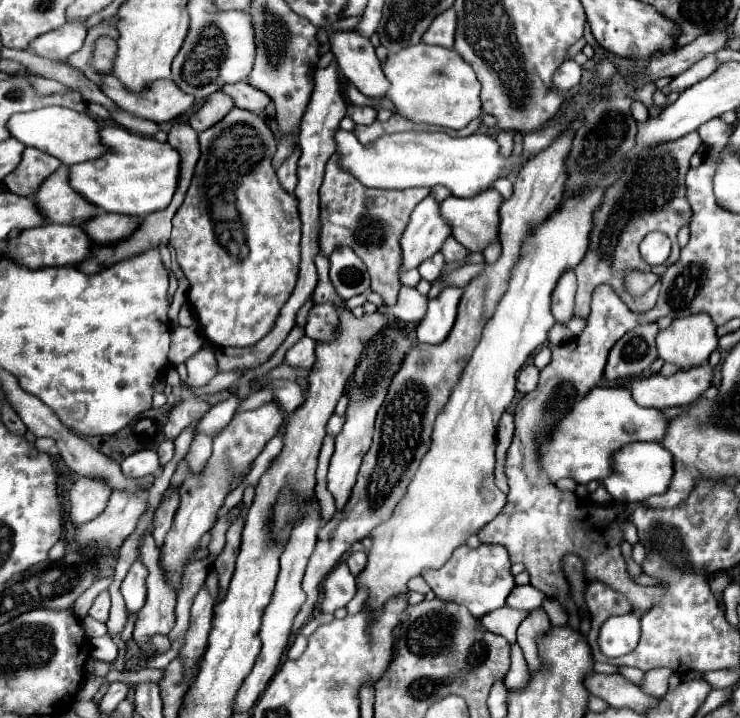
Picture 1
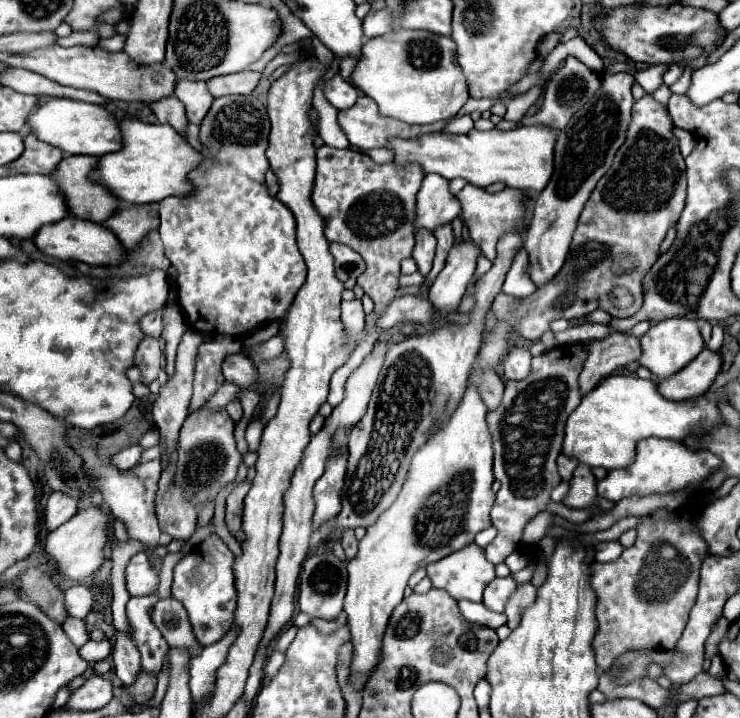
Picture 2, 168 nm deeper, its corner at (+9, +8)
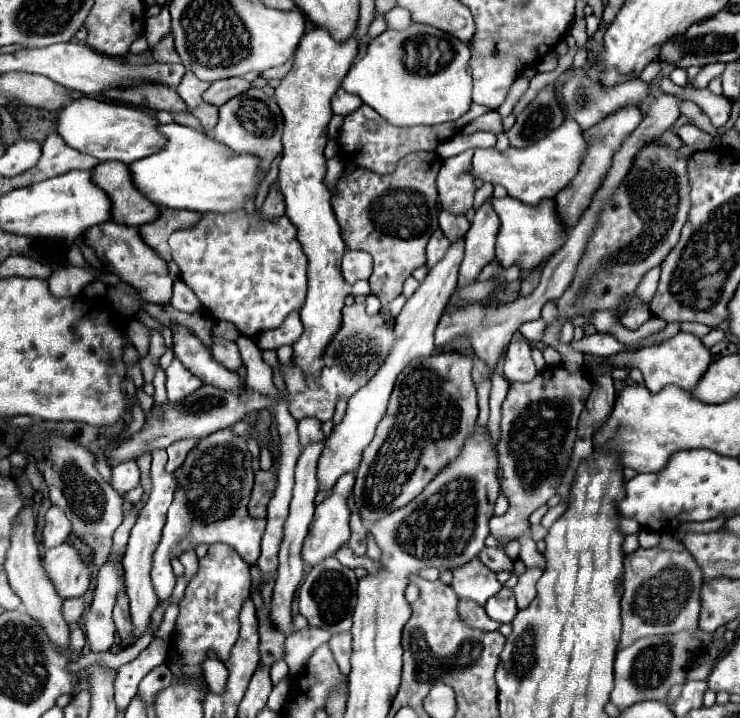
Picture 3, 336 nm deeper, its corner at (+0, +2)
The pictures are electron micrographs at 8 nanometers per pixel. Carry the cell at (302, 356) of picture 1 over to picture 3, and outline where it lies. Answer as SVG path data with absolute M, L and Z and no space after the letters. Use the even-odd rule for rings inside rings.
M202 385L200 389L196 389L194 393L190 393L190 397L170 405L170 401L166 401L162 407L152 407L150 415L146 417L144 427L132 437L122 441L116 449L112 449L108 453L108 457L112 459L112 465L118 465L122 461L136 461L140 455L144 453L152 453L156 449L166 449L168 445L172 445L178 439L190 439L190 437L208 437L214 431L220 429L228 429L234 423L238 423L246 413L252 411L260 411L264 407L272 407L274 401L268 397L262 397L260 393L254 393L252 389L244 389L240 395L234 395L230 391L222 391L214 385Z

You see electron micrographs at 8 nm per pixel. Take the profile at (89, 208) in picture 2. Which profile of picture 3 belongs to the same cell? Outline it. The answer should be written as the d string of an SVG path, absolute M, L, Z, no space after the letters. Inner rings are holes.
M122 161L100 163L92 171L92 179L112 199L112 219L116 223L138 227L158 217L160 205L150 205L150 201L146 201L142 193L134 189L134 181L130 181L130 169L126 163Z

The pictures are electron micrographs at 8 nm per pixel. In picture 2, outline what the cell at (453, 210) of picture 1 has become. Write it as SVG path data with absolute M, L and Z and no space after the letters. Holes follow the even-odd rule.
M465 185L455 197L461 203L461 219L471 235L471 241L477 243L481 253L493 261L497 239L511 229L521 229L523 217L525 217L525 199L529 199L529 193L519 189L509 189L509 187L499 193L489 193L481 187Z

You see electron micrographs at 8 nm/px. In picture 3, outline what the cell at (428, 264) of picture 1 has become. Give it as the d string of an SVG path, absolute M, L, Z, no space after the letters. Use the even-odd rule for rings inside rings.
M436 229L428 241L428 247L426 247L426 257L428 257L426 265L434 267L444 257L448 247L450 247L450 241L444 237L444 233L440 229Z

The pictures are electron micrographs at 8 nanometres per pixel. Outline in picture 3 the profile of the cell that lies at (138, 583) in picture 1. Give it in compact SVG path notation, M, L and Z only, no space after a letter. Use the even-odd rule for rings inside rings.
M230 429L216 431L204 437L186 457L182 467L174 471L178 481L174 501L168 509L162 541L154 553L152 583L156 595L164 601L174 589L174 573L170 561L180 557L186 549L196 549L200 543L226 543L234 547L248 565L256 565L260 557L260 539L266 529L266 519L252 519L248 515L248 501L252 493L252 455L244 437L236 437Z

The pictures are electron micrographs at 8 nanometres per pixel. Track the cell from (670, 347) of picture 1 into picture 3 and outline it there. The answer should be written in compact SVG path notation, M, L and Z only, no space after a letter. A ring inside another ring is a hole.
M680 331L678 335L674 335L672 339L666 339L660 345L646 345L646 347L638 349L636 353L620 351L616 355L610 355L610 361L614 361L616 367L624 367L624 365L638 367L644 375L646 387L652 393L658 393L666 385L676 385L676 387L682 387L686 391L694 389L698 385L698 381L702 379L702 375L706 373L706 369L710 367L712 357L710 357L710 351L702 345L702 341L696 335Z

